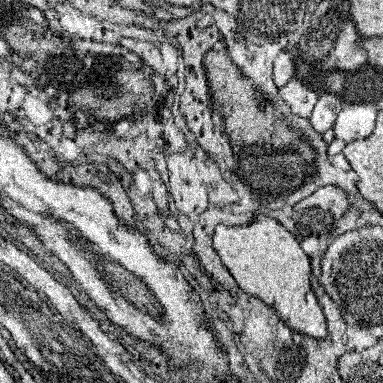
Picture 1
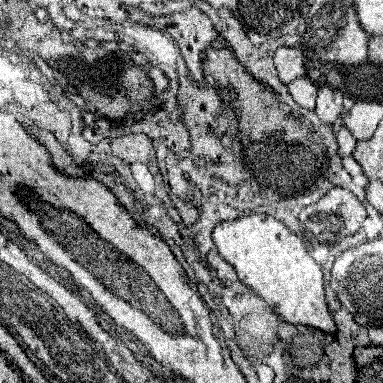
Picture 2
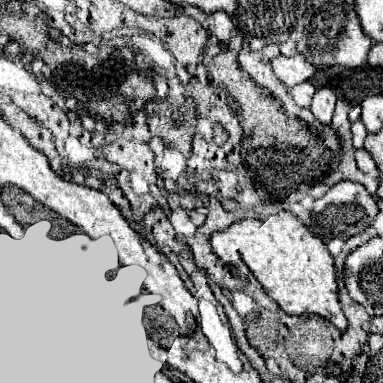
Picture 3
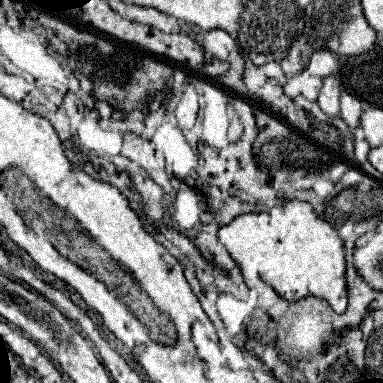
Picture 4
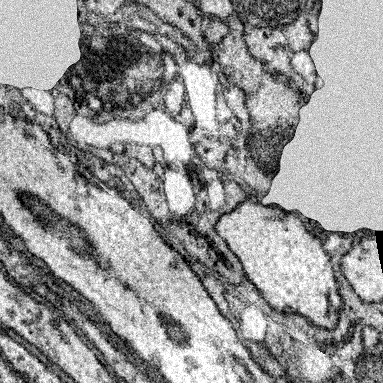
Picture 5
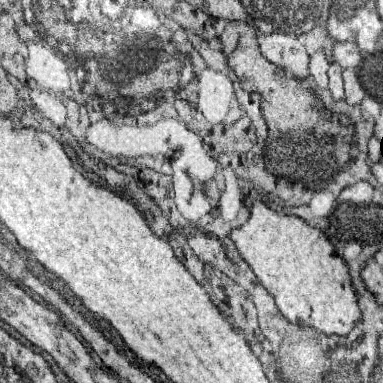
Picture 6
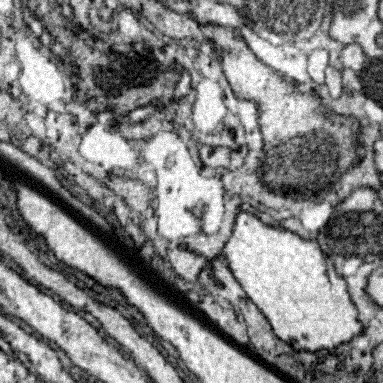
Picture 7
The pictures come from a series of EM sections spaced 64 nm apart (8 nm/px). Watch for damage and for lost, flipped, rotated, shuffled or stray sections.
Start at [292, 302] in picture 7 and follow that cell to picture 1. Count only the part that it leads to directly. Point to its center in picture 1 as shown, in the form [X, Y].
[267, 262]

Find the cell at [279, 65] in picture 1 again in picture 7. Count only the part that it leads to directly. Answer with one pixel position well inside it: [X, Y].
[351, 56]

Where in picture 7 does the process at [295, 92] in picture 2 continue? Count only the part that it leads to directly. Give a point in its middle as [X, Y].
[318, 62]

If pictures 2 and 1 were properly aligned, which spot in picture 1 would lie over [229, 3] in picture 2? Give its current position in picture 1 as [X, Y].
[234, 5]

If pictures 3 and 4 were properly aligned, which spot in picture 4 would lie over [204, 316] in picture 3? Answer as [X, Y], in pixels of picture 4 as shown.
[190, 328]

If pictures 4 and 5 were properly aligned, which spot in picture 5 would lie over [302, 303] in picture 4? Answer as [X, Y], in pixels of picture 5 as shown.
[290, 318]

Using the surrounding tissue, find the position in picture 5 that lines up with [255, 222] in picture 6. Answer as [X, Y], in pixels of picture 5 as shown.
[245, 214]

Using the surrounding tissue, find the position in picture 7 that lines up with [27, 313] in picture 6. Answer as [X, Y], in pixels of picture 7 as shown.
[34, 305]

